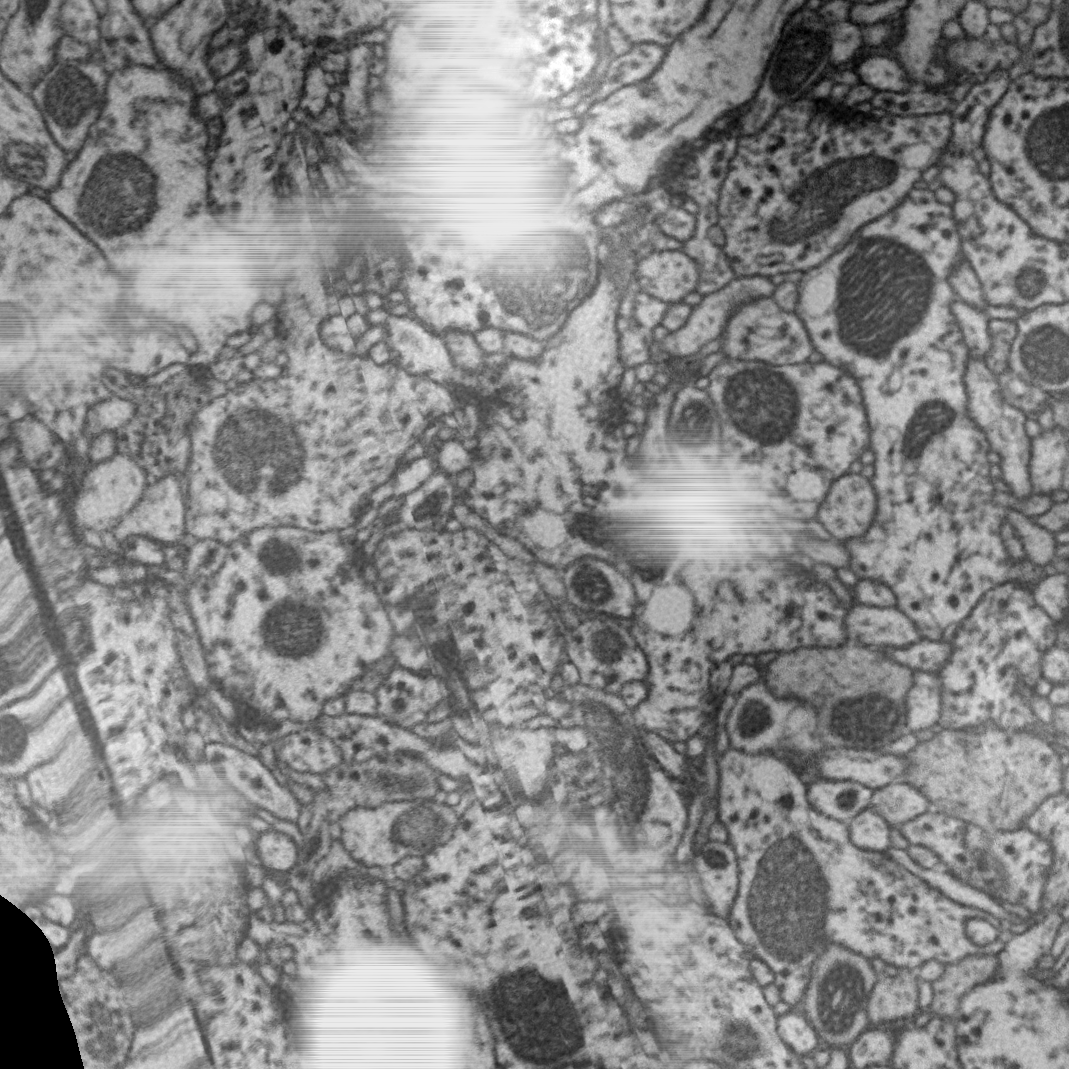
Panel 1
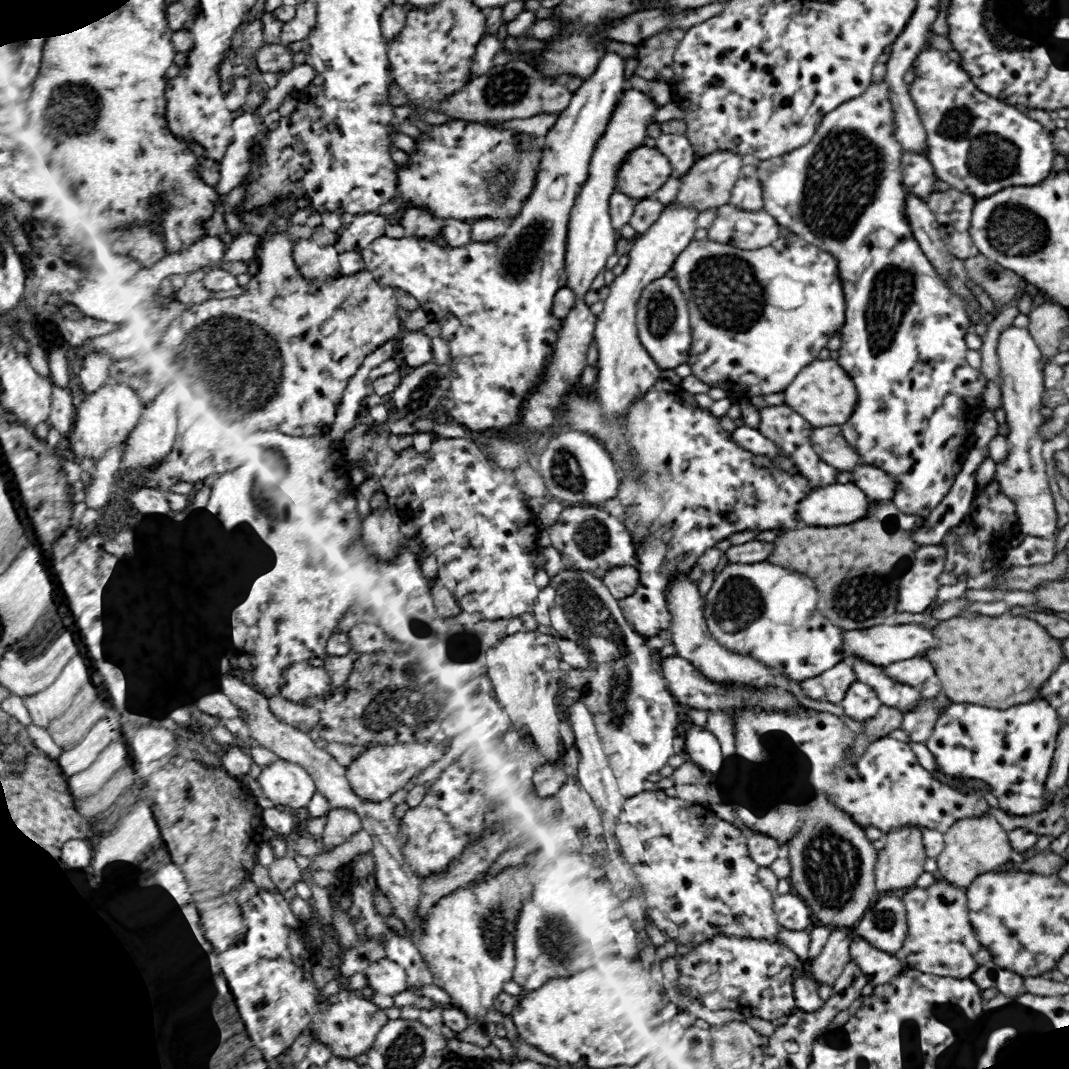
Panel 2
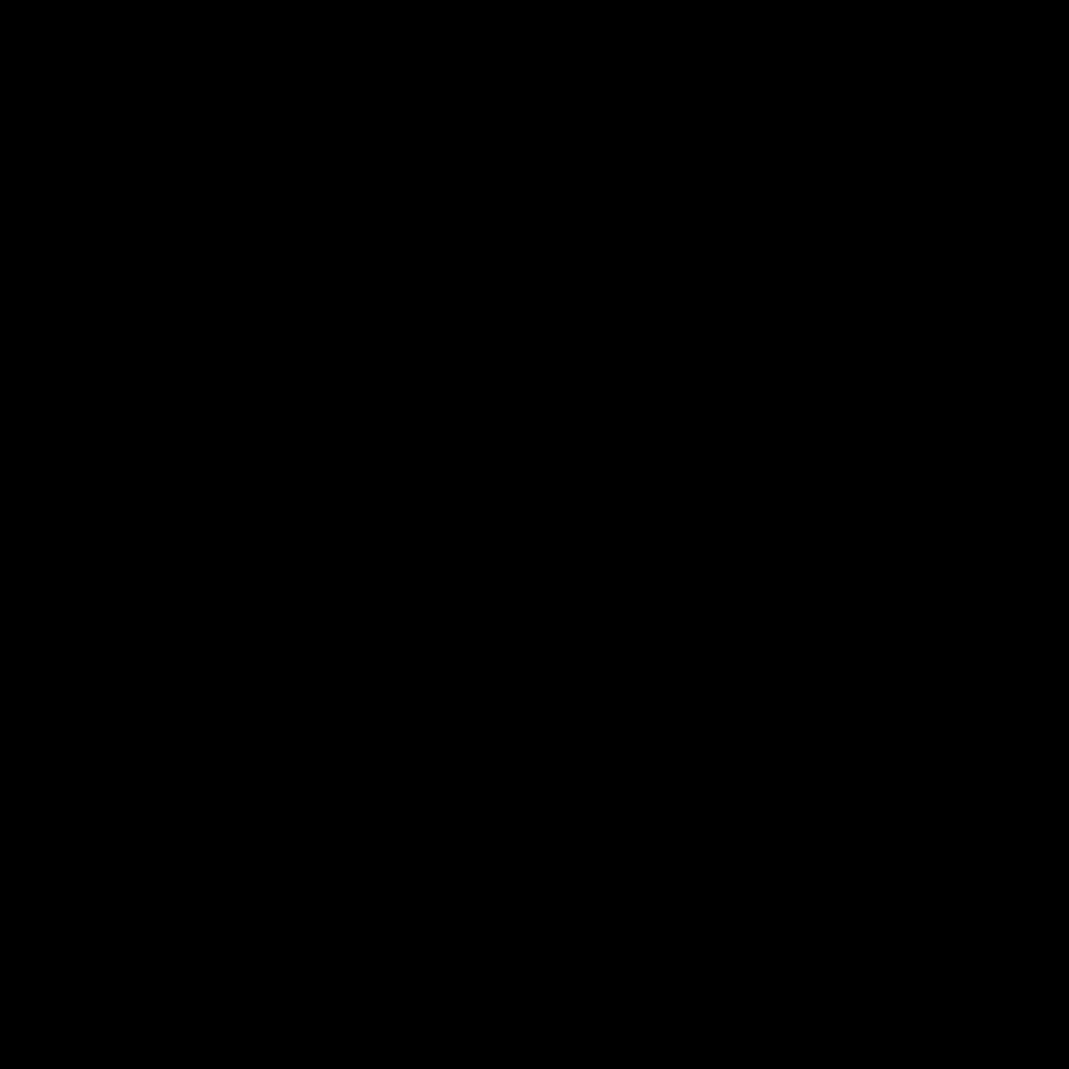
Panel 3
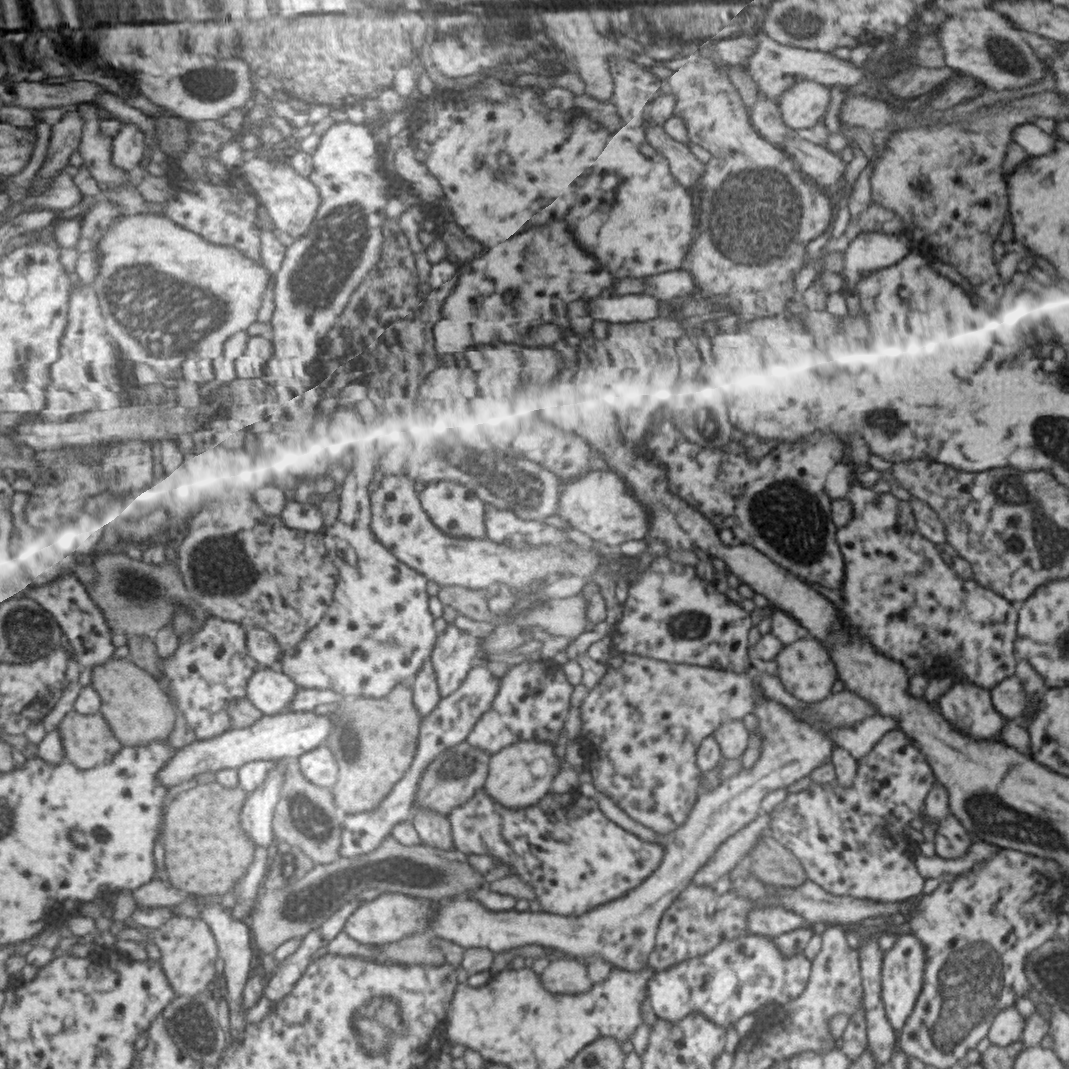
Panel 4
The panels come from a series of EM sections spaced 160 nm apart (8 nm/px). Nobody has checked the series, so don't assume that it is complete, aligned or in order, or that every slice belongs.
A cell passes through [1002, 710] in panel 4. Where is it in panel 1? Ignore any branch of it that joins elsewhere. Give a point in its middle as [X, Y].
[637, 65]

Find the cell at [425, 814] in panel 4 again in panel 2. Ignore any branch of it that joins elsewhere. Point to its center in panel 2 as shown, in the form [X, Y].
[880, 487]

